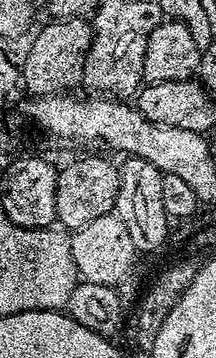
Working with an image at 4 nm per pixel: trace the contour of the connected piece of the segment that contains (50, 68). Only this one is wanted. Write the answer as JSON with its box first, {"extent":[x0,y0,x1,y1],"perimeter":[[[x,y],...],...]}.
{"extent":[21,16,93,98],"perimeter":[[[82,16],[55,18],[35,36],[27,57],[21,60],[21,84],[31,91],[35,98],[57,96],[71,90],[71,87],[82,85],[83,71],[87,51],[91,45],[93,24],[90,19]]]}

